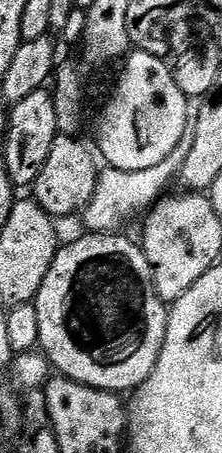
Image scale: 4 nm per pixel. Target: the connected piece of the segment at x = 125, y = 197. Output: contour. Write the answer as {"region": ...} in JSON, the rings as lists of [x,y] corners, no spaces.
{"region":[[[189,96],[187,101],[187,124],[179,144],[171,154],[158,165],[145,170],[119,170],[106,166],[100,170],[97,179],[96,191],[91,201],[81,213],[85,229],[92,234],[114,234],[123,228],[135,215],[146,212],[166,192],[165,187],[180,174],[182,165],[187,161],[192,146],[195,145],[196,126],[201,108],[200,96]]]}

